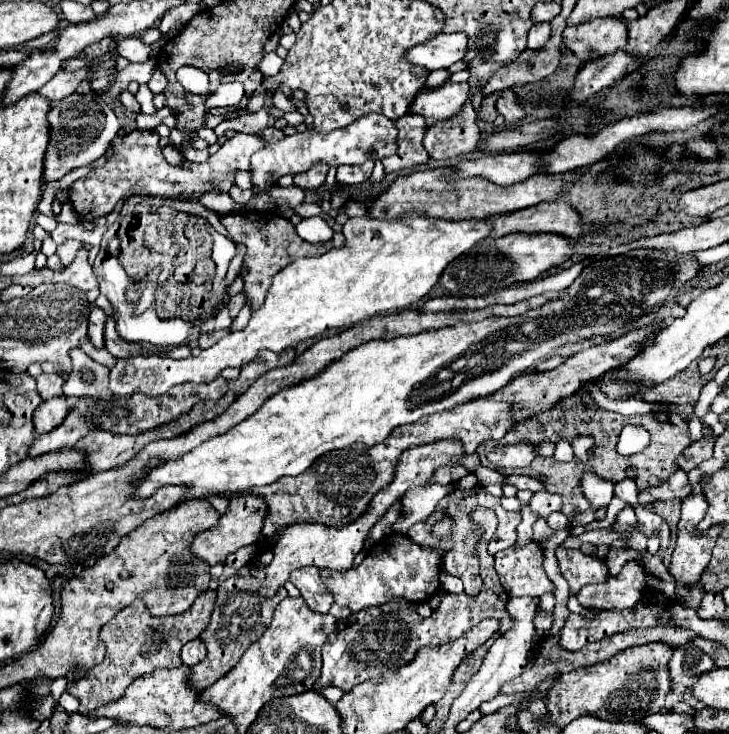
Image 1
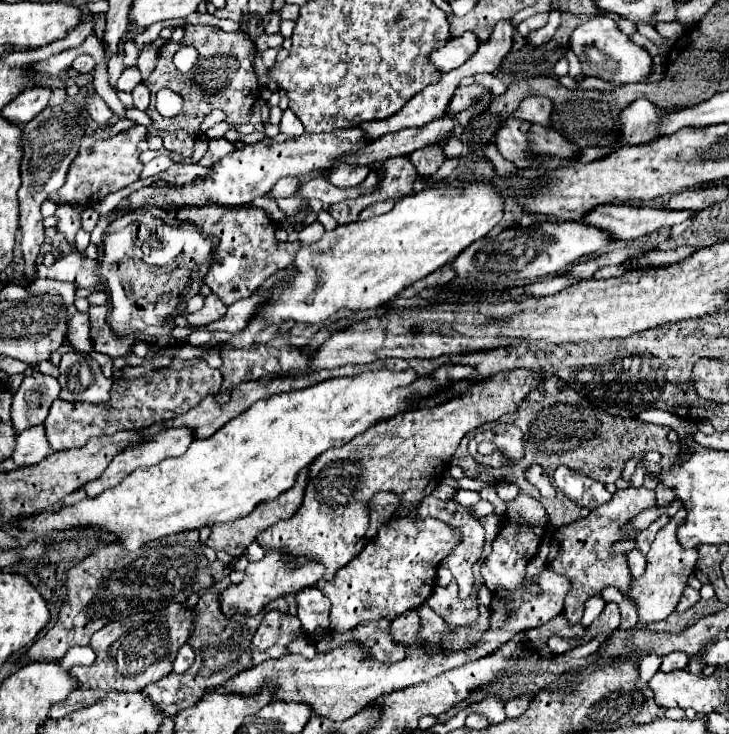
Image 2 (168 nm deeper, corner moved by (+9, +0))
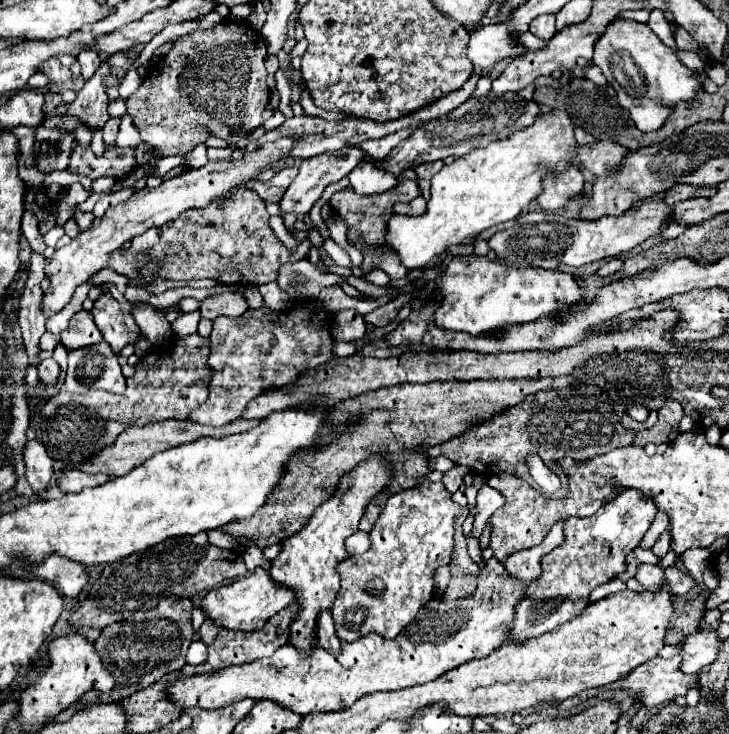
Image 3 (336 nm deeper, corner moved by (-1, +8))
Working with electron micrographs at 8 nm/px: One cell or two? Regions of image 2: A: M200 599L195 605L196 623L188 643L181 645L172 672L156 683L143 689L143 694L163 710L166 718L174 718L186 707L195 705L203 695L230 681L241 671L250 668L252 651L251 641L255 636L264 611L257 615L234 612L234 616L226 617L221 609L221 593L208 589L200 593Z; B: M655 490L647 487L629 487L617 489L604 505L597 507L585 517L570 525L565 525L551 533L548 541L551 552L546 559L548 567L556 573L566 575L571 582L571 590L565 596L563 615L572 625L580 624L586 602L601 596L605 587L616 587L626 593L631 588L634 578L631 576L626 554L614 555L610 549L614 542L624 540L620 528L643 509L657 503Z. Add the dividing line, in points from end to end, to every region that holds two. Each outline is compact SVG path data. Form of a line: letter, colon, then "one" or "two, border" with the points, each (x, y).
A: two, border (187, 644), (193, 650), (195, 659), (183, 672), (172, 672)
B: one

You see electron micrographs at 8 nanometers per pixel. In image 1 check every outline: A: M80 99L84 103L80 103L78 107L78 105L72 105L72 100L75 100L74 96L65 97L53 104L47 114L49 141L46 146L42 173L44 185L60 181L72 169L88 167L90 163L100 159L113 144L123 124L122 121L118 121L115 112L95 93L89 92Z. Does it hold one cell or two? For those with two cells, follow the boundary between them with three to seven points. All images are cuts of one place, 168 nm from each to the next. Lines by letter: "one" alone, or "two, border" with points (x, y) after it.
A: one

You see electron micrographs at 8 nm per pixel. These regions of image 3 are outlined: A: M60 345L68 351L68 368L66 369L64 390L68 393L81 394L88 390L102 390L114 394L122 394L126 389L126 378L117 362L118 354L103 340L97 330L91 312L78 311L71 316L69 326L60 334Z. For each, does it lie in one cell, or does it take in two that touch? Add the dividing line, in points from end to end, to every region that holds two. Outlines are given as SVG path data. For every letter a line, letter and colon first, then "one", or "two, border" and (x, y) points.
A: two, border (102, 340), (85, 347), (68, 352)

